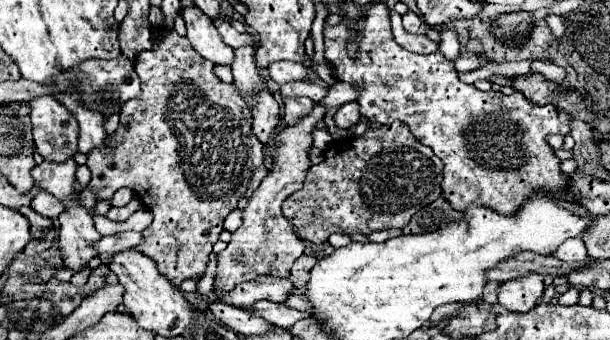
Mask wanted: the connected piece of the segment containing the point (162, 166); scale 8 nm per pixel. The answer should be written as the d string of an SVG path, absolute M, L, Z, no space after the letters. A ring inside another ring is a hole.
M156 31L156 49L152 51L144 51L136 57L136 73L142 81L142 93L134 99L130 99L122 111L120 111L120 127L116 133L112 133L106 141L104 147L100 149L92 149L92 153L88 153L88 169L92 171L92 181L90 181L90 187L92 189L98 189L98 197L100 199L110 199L118 189L122 187L128 187L128 189L134 189L136 197L142 201L142 205L146 209L150 209L154 213L154 221L148 229L142 231L142 237L144 241L138 245L140 251L154 259L156 261L158 270L164 277L168 277L172 281L172 285L180 285L184 279L200 279L206 271L206 265L208 265L208 257L212 253L212 245L218 241L218 235L222 233L222 223L226 219L226 215L230 211L236 209L236 203L238 199L244 195L244 191L248 189L248 183L250 183L250 177L252 177L252 169L256 169L258 165L264 163L264 153L262 153L262 143L256 139L256 135L252 133L252 115L250 115L250 109L248 109L248 103L244 101L244 97L240 95L240 89L236 89L236 85L228 85L228 83L222 83L216 75L214 75L214 63L212 61L206 61L204 57L200 57L190 41L186 37L180 37L176 31L170 31L170 33L164 33L164 31Z

